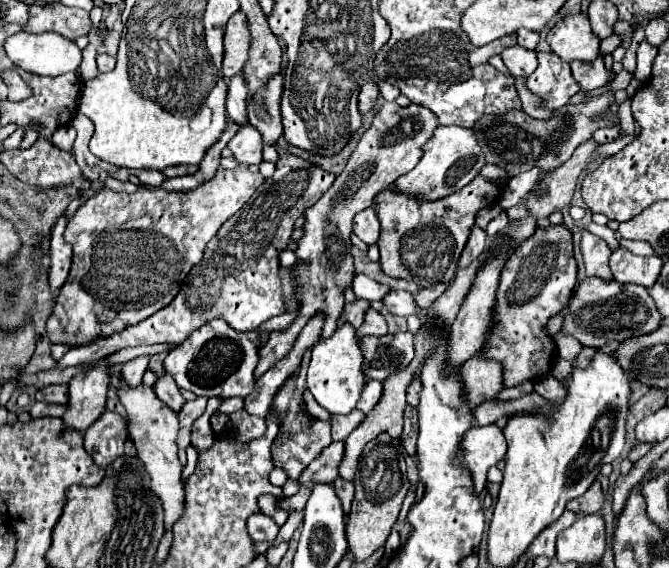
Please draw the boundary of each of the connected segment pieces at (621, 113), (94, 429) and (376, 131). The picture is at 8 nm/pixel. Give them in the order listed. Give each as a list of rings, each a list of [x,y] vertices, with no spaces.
[[[631,98],[619,106],[617,117],[619,119],[618,127],[620,133],[623,135],[631,135],[630,122],[634,122],[634,118],[631,112]]]
[[[106,410],[96,424],[92,424],[86,432],[84,432],[84,446],[86,452],[94,458],[94,462],[100,468],[108,468],[116,454],[106,452],[112,450],[110,444],[118,446],[118,456],[124,454],[124,444],[128,440],[128,430],[126,430],[128,420],[112,410]]]
[[[384,102],[378,114],[374,116],[372,126],[362,134],[342,174],[336,176],[330,190],[312,208],[306,210],[304,214],[306,234],[304,238],[300,238],[298,250],[296,250],[296,256],[300,258],[300,262],[294,266],[296,278],[300,284],[300,292],[298,292],[300,316],[284,332],[272,332],[268,342],[258,348],[258,366],[254,370],[256,378],[260,378],[278,358],[290,352],[290,346],[298,338],[300,330],[316,312],[326,314],[326,324],[320,338],[336,330],[336,324],[344,306],[344,290],[352,284],[352,278],[354,278],[354,262],[350,254],[352,218],[364,208],[372,206],[378,190],[392,184],[396,178],[400,178],[402,174],[412,170],[412,166],[418,164],[418,160],[422,158],[422,144],[434,134],[436,126],[438,126],[436,116],[424,106],[410,104],[408,108],[402,108],[396,102]]]

